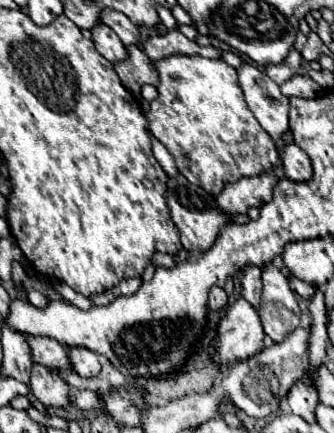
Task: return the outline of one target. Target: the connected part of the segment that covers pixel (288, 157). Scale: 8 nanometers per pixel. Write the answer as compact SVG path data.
M286 143L280 151L282 159L282 171L292 181L308 181L312 177L312 165L308 155L294 143Z

